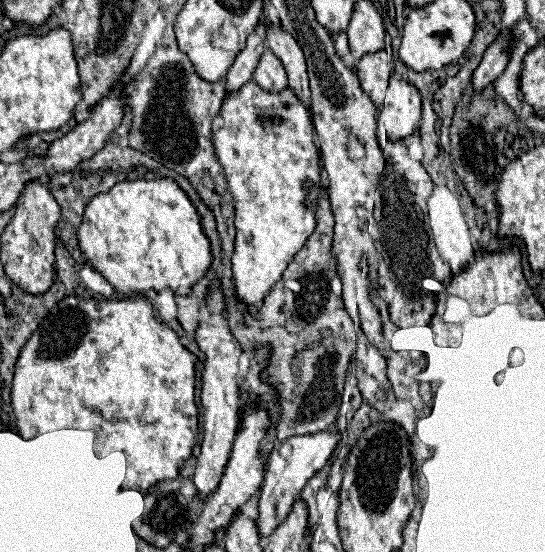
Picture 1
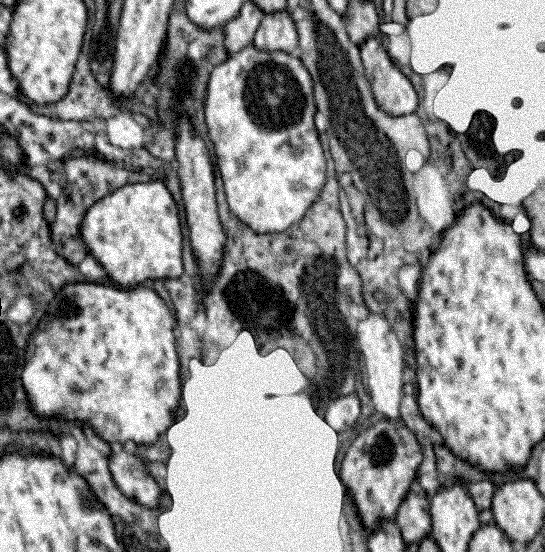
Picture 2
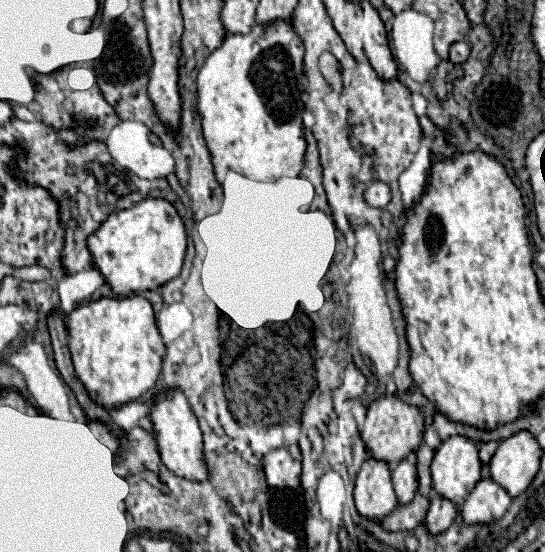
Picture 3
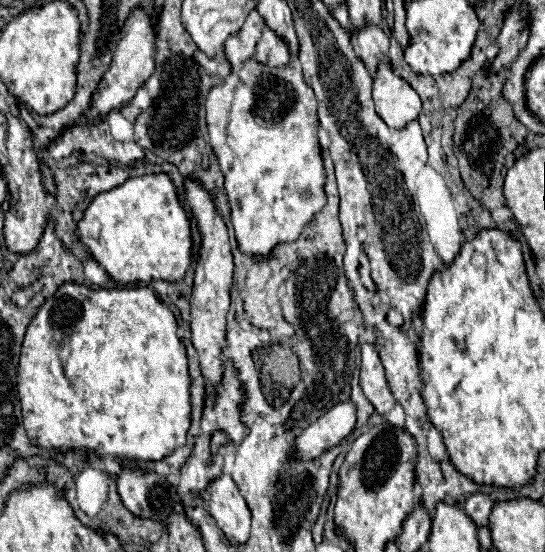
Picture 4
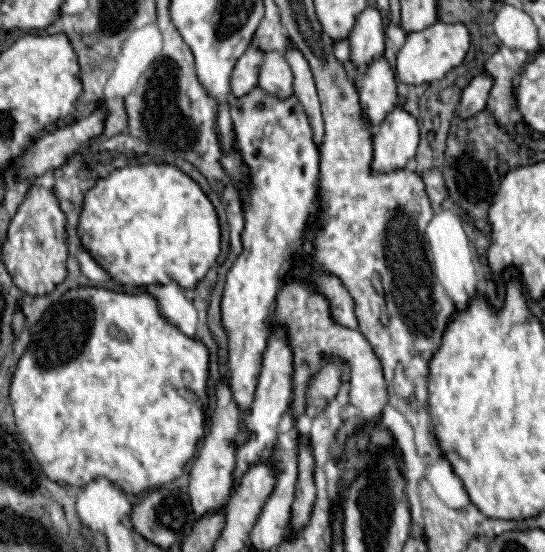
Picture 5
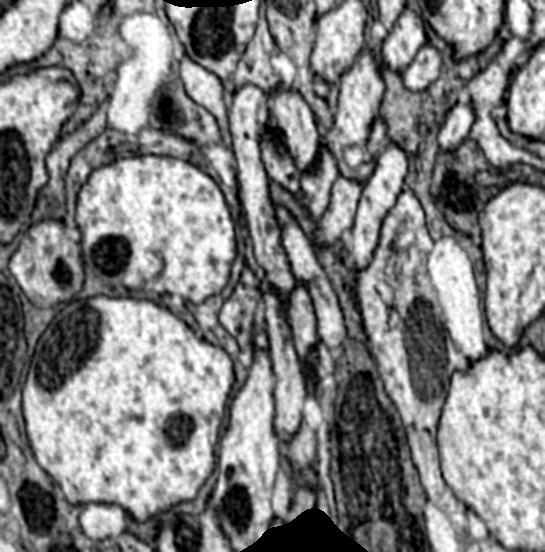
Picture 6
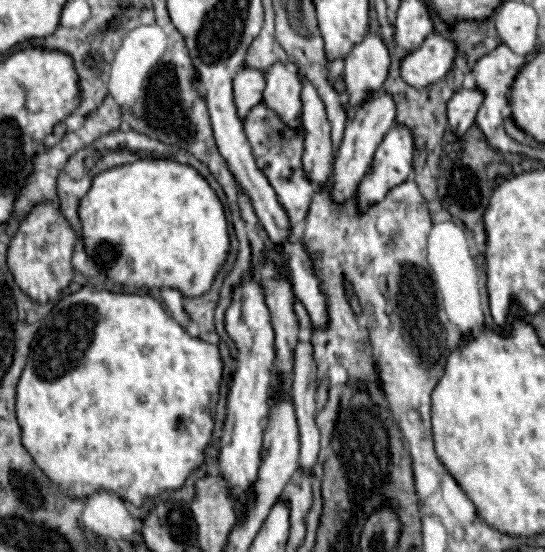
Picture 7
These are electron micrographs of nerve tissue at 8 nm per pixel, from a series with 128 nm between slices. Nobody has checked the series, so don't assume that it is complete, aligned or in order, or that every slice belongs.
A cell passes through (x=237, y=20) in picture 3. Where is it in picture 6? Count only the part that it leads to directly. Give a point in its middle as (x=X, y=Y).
(x=249, y=112)

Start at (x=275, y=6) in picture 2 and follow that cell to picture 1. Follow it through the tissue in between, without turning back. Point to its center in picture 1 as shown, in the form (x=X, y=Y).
(x=281, y=42)

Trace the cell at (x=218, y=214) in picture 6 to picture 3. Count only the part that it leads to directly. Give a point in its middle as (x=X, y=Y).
(x=140, y=249)

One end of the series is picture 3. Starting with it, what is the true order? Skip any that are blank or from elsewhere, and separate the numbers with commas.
3, 2, 4, 1, 5, 7, 6

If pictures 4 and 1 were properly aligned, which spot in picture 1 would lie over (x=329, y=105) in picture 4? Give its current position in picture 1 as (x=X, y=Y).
(x=328, y=114)

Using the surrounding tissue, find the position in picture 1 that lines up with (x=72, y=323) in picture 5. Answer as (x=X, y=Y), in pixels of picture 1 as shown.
(x=71, y=332)

